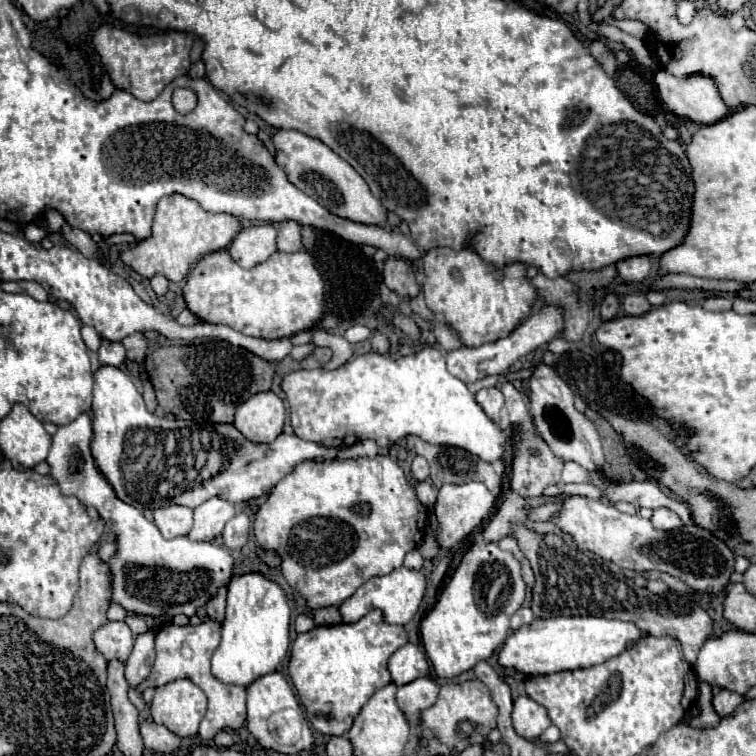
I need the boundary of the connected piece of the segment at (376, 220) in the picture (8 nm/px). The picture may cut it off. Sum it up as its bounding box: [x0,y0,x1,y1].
[272,131,386,225]

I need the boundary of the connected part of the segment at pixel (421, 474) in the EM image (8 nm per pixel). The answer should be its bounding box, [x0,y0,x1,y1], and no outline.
[412,455,428,481]

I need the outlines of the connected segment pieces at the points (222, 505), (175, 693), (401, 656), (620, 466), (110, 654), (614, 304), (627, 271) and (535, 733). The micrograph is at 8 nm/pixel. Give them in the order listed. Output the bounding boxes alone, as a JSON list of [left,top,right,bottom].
[[188,497,236,541],[150,679,206,737],[388,643,430,685],[586,407,644,483],[94,621,134,663],[600,293,620,321],[616,255,652,281],[512,695,550,741]]

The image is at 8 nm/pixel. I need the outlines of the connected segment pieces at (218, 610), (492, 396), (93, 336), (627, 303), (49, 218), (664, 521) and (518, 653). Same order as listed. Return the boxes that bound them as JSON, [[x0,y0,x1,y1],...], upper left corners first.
[[206,589,226,623],[476,387,504,423],[82,327,100,351],[622,293,650,315],[46,209,64,231],[650,507,682,531],[496,615,644,677]]

